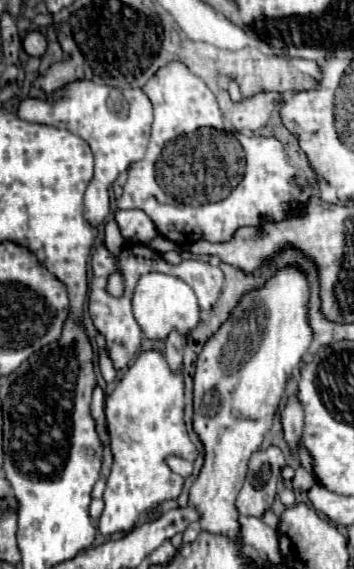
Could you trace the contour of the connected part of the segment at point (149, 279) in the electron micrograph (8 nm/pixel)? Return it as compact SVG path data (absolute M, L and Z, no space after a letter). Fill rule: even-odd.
M147 273L139 279L133 295L133 315L143 335L153 341L167 339L171 331L189 335L199 325L199 305L193 289L185 281L165 273Z

